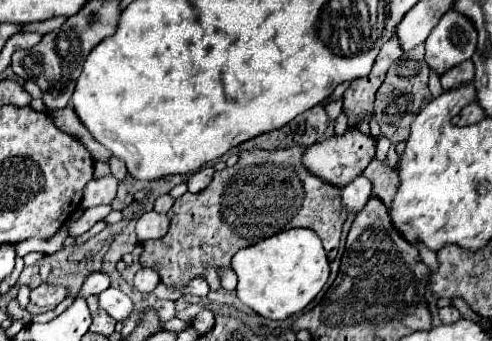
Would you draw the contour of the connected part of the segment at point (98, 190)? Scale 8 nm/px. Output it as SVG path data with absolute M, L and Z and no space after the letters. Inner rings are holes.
M108 175L104 179L92 179L84 187L82 207L90 209L96 205L108 205L116 197L116 187L118 187L118 181L112 175Z

